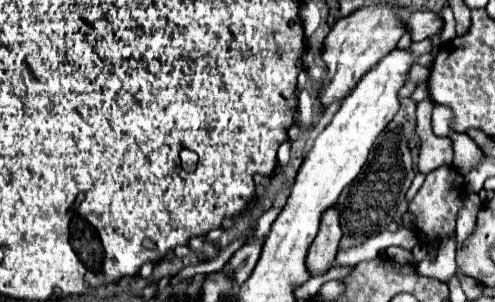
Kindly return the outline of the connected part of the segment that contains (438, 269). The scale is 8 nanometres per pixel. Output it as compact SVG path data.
M454 238L448 242L442 242L436 264L428 264L428 268L424 268L420 262L420 264L416 264L416 272L422 276L434 276L442 282L448 282L456 272L456 242L454 242Z

